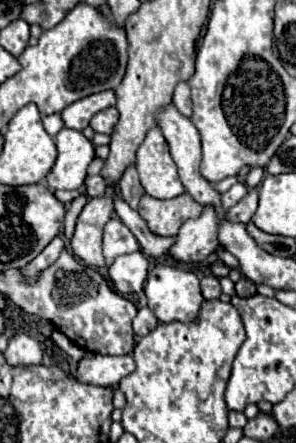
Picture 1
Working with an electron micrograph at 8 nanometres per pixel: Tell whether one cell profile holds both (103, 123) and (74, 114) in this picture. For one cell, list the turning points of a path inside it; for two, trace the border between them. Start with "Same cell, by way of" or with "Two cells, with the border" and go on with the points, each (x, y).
Two cells, with the border (89, 125), (90, 120), (92, 120), (92, 118), (98, 112), (101, 112), (106, 108), (115, 107)

